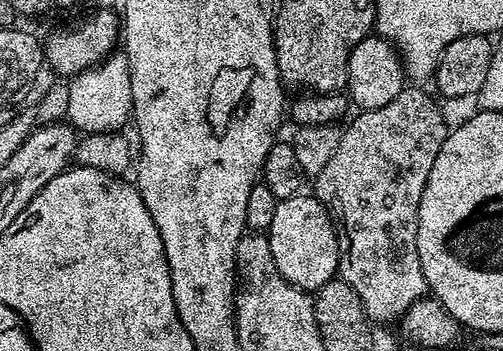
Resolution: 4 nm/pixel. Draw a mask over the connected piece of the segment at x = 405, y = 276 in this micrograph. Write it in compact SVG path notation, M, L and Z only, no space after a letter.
M416 85L405 86L404 91L398 93L390 105L382 105L382 109L360 111L357 119L341 130L338 149L334 149L334 157L330 157L326 169L314 176L314 194L331 215L342 244L339 278L345 279L350 289L358 293L362 309L376 325L395 324L406 309L428 291L416 248L418 205L430 169L434 169L434 157L438 157L438 149L442 149L442 141L446 141L450 127L444 124L439 105L426 92L412 86Z

